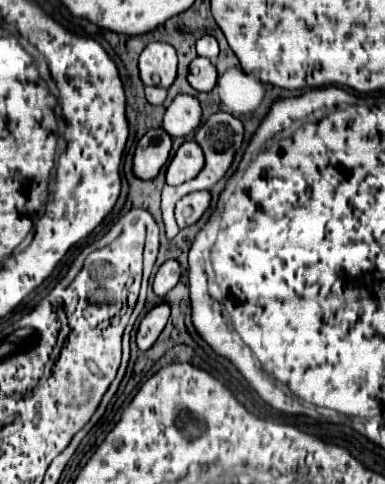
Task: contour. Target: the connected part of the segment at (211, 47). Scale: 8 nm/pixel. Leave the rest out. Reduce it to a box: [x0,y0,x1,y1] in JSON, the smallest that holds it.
[196,35,218,61]

